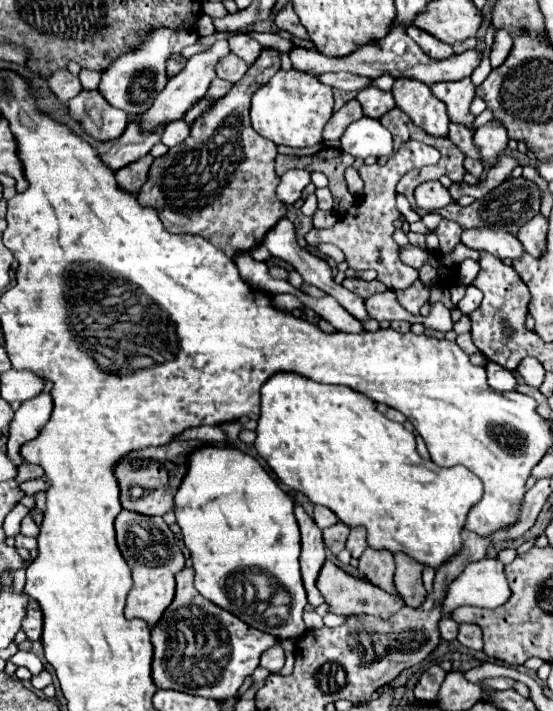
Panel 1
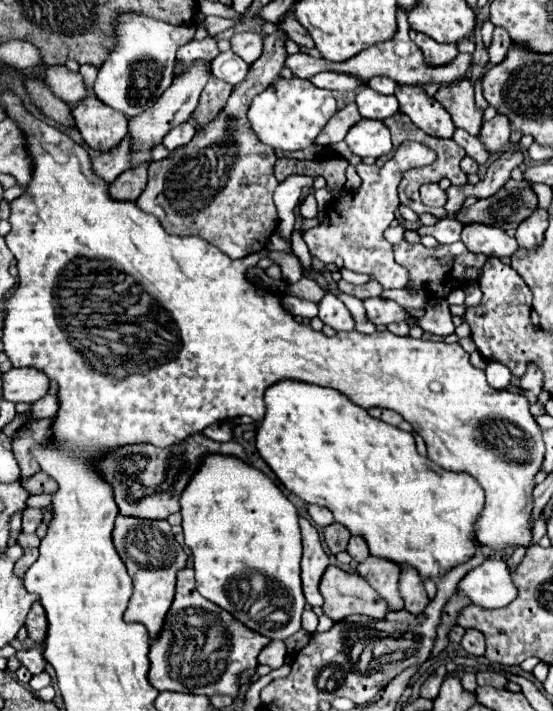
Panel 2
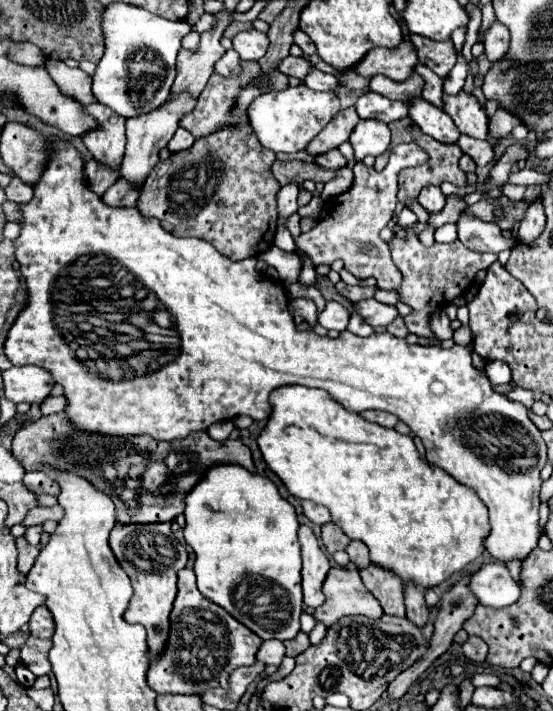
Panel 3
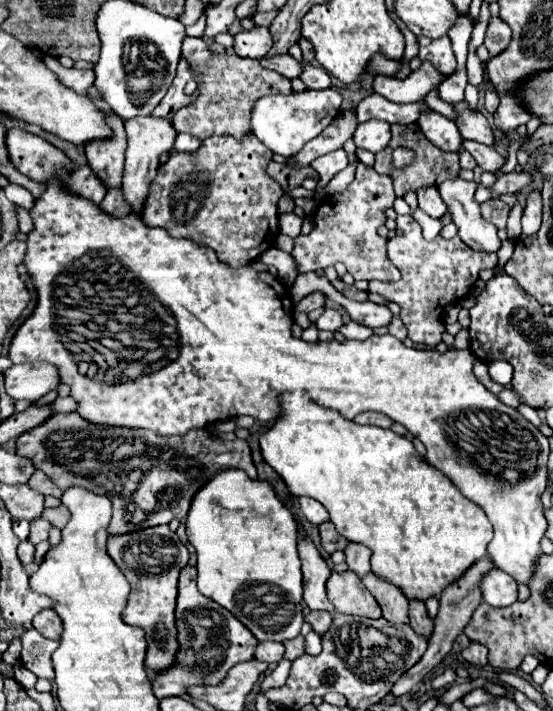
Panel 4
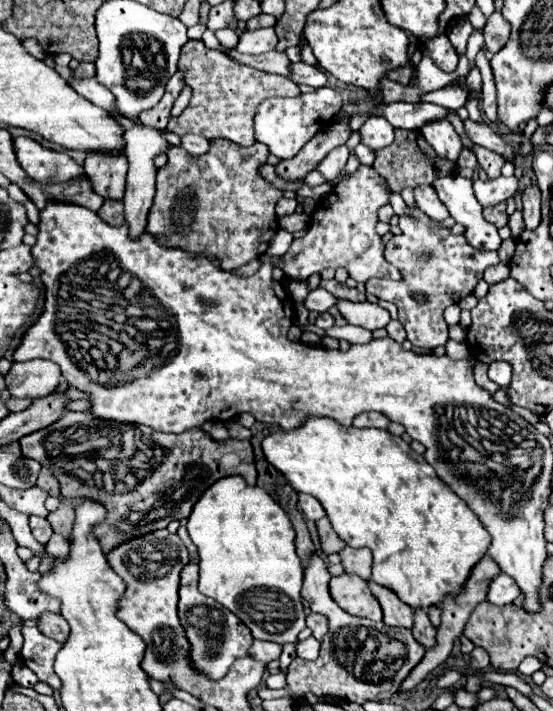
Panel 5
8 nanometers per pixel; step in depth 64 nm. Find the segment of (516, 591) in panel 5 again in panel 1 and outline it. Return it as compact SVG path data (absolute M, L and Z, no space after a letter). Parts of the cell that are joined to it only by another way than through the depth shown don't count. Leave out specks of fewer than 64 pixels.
M484 558L468 564L450 584L442 612L450 614L458 606L470 604L480 608L498 608L510 598L510 586L504 576L504 564L496 558Z

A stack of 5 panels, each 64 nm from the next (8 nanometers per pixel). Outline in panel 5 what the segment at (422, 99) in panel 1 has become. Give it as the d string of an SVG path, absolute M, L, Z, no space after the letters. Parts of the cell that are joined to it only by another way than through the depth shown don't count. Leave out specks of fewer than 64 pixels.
M430 122L422 128L422 136L440 158L452 160L456 164L458 154L462 150L462 142L450 122Z

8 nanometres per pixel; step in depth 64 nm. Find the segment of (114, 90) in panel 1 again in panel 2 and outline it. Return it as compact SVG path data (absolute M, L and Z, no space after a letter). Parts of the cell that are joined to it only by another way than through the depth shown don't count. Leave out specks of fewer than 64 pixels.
M120 10L114 30L116 30L114 52L98 68L98 78L92 90L94 90L94 96L98 96L98 100L122 112L124 116L132 118L144 112L146 108L150 108L152 104L156 104L156 100L172 84L176 50L192 40L196 26L194 24L172 26L164 20L138 16L134 12Z

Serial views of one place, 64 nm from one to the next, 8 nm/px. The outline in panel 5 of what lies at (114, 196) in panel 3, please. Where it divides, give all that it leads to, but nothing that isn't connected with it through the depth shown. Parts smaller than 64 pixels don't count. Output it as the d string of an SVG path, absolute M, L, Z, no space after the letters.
M104 200L102 208L98 210L98 216L110 226L122 226L124 224L124 204L116 200Z

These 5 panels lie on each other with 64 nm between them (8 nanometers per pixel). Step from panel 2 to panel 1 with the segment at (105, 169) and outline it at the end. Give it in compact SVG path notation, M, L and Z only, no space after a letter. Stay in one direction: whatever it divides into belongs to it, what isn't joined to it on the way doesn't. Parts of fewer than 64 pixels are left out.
M130 122L128 128L124 130L124 134L116 140L116 144L110 148L108 154L102 154L100 158L104 160L104 164L108 164L108 168L112 168L112 172L136 162L140 156L148 154L150 148L154 144L158 144L162 130L156 132L140 132L140 128Z

